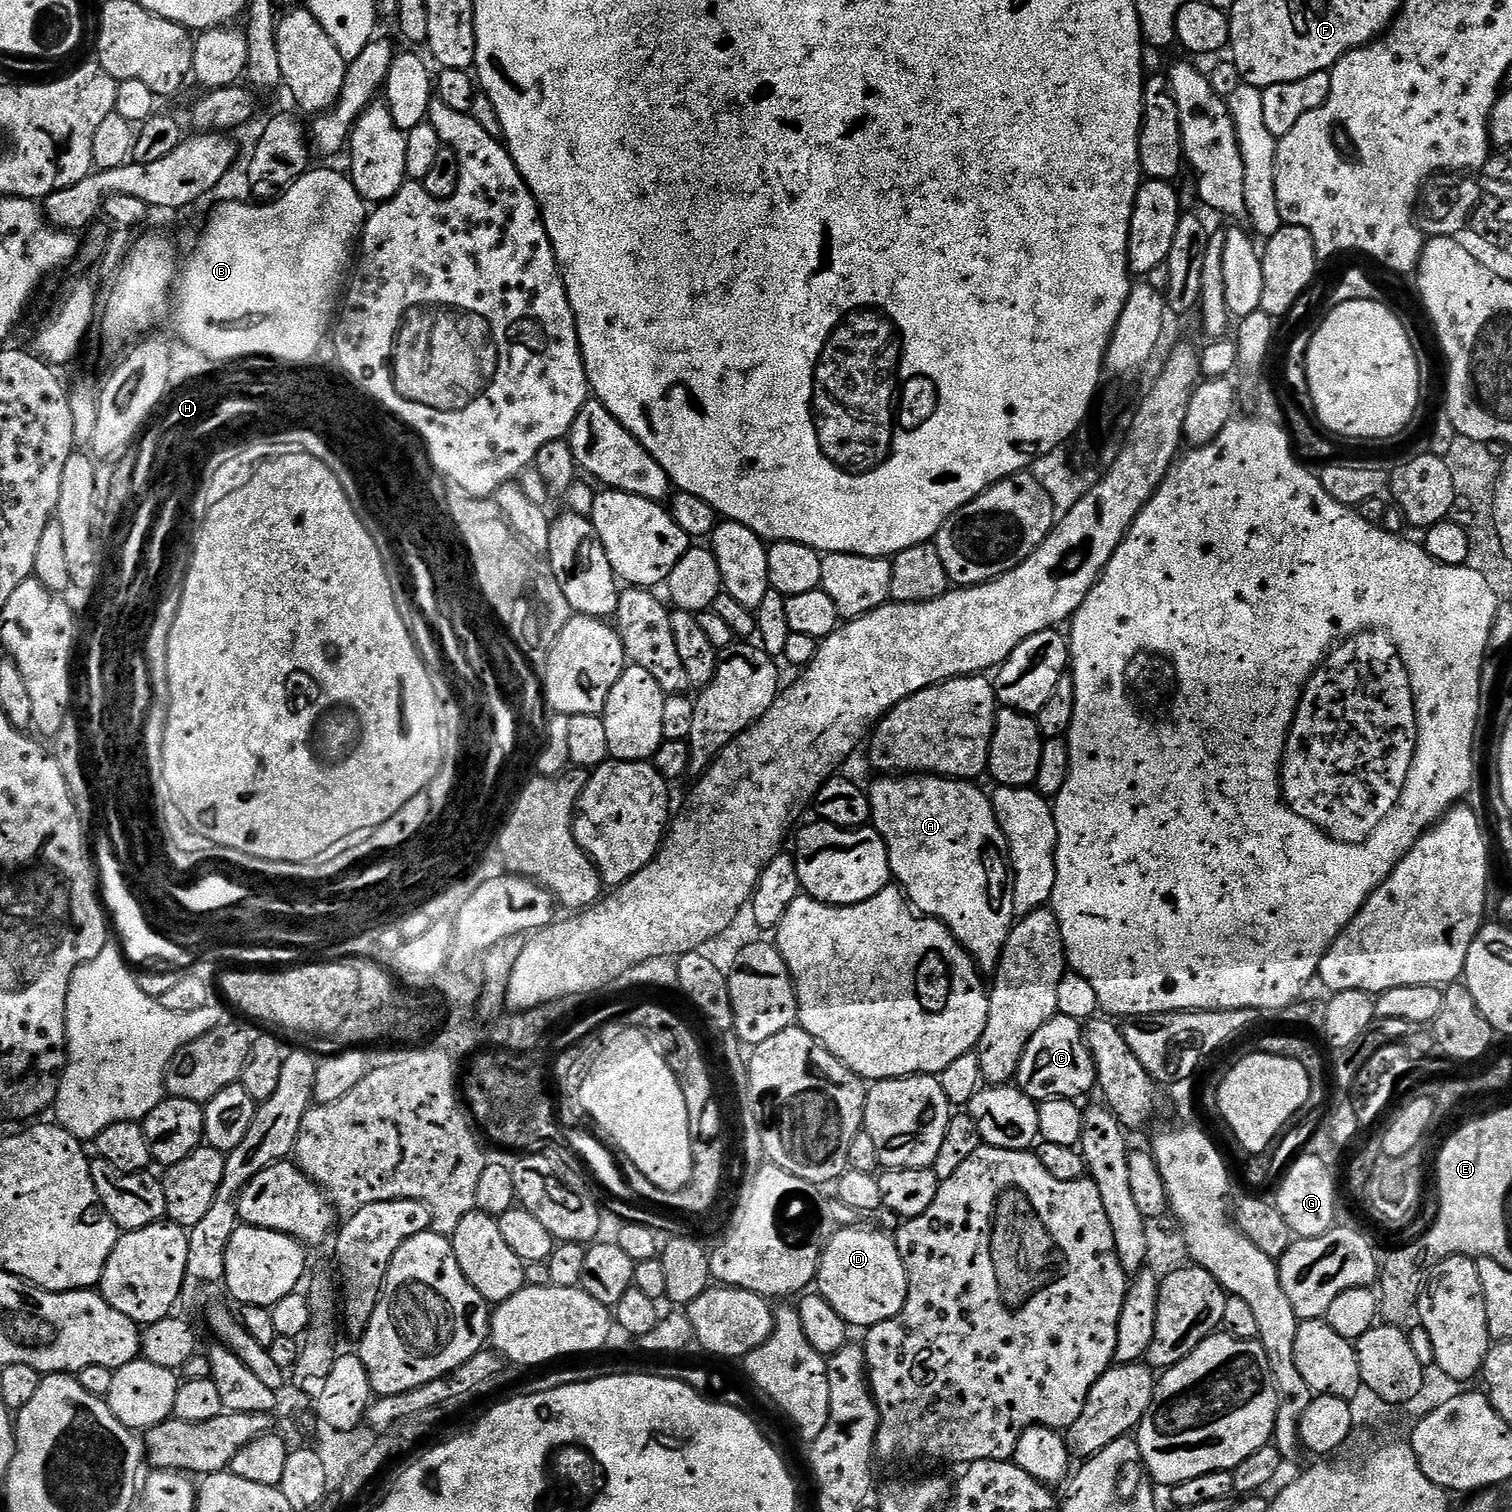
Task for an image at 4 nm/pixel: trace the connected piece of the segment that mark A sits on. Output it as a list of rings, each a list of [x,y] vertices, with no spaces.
[[[884,774],[872,784],[872,788],[867,789],[872,807],[871,827],[876,829],[876,833],[881,836],[888,847],[888,857],[895,883],[903,888],[905,896],[908,897],[913,909],[925,917],[940,920],[947,924],[959,944],[961,944],[972,959],[975,960],[977,968],[981,973],[995,973],[996,968],[1000,965],[1002,950],[1006,938],[1012,932],[1012,926],[1016,923],[1016,907],[1014,906],[1014,890],[1012,889],[1012,873],[1010,871],[1010,857],[1008,854],[1008,843],[1006,834],[1002,834],[1000,823],[996,817],[995,810],[992,809],[992,802],[989,793],[983,792],[980,788],[975,788],[975,783],[969,782],[964,778],[949,778],[935,774]]]

